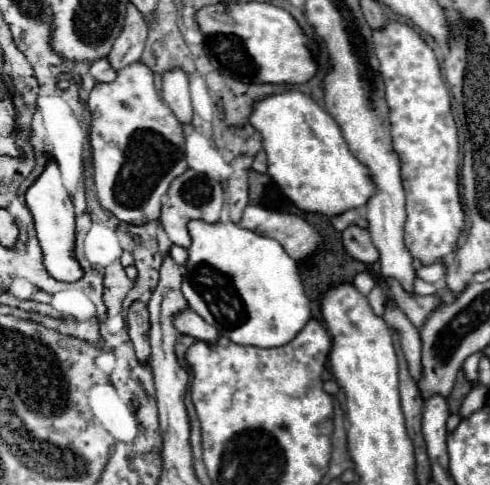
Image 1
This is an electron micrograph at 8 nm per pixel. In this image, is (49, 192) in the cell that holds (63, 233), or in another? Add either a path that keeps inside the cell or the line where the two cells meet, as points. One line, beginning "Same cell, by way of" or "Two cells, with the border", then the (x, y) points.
Same cell, by way of (54, 231)

